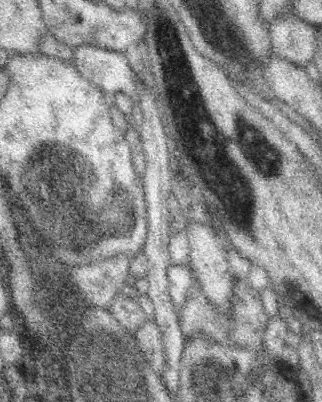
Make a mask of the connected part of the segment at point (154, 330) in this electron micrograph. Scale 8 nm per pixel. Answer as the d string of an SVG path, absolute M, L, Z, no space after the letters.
M147 320L146 324L136 332L135 343L142 354L157 371L162 372L166 367L166 354L163 344L163 331L154 320Z

